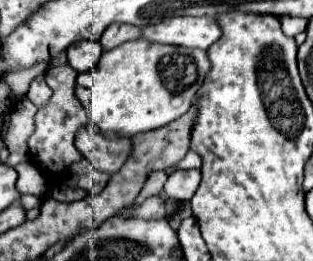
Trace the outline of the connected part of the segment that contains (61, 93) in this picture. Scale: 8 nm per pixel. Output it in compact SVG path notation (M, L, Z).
M58 65L46 73L46 83L54 91L54 95L48 101L48 105L36 113L36 131L28 139L28 149L30 149L32 161L52 177L58 177L68 165L82 159L82 155L78 155L78 149L74 147L74 137L76 137L78 129L90 121L90 115L86 111L86 107L82 107L82 103L74 95L76 77L78 77L78 73L70 65Z

